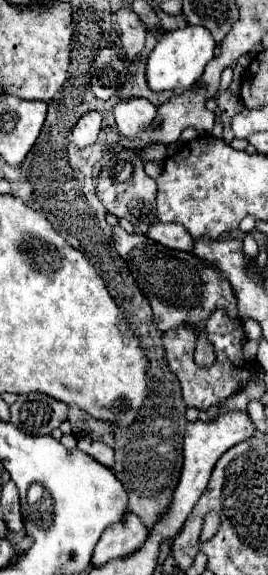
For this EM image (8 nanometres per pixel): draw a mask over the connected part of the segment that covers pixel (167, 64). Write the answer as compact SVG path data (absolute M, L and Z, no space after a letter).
M184 26L176 30L162 30L158 44L146 62L146 82L154 92L164 90L188 90L202 76L206 64L214 58L214 46L210 32L202 26Z

